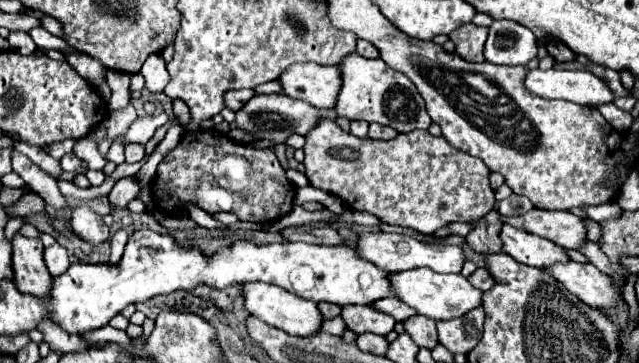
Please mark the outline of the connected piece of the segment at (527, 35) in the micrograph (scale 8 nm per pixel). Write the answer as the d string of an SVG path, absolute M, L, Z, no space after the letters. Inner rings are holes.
M493 20L485 42L485 58L491 64L527 64L537 56L537 40L531 30L511 20Z

